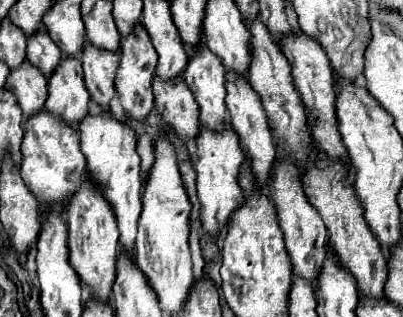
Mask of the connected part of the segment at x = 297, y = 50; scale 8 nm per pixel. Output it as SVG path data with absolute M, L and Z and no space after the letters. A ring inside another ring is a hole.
M293 32L291 36L283 36L281 38L281 50L283 50L283 54L287 56L287 60L293 66L293 80L295 80L295 86L297 86L297 90L301 94L301 100L303 100L303 106L305 106L305 114L311 120L315 120L313 136L317 138L317 144L327 152L327 156L341 158L345 162L345 166L351 168L347 148L343 146L341 134L337 130L333 70L329 66L329 58L325 58L325 50L321 50L321 46L317 46L317 42L313 42L313 38L309 38L303 32Z

